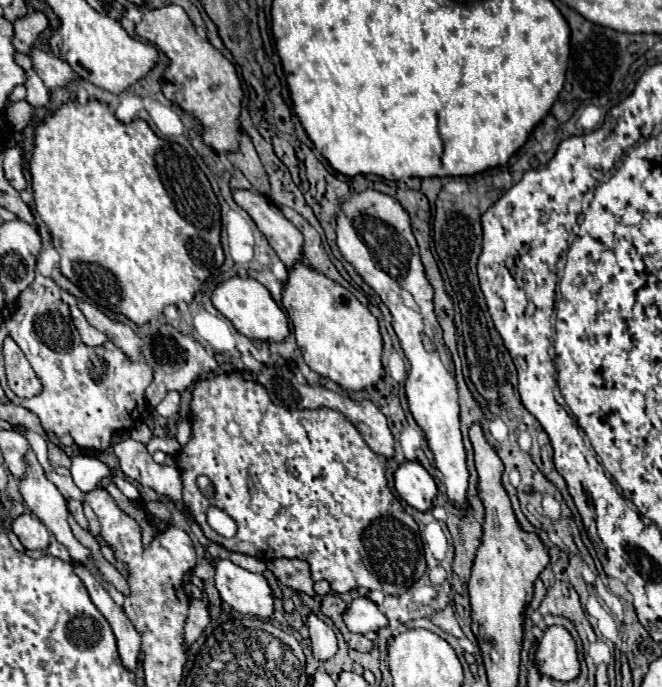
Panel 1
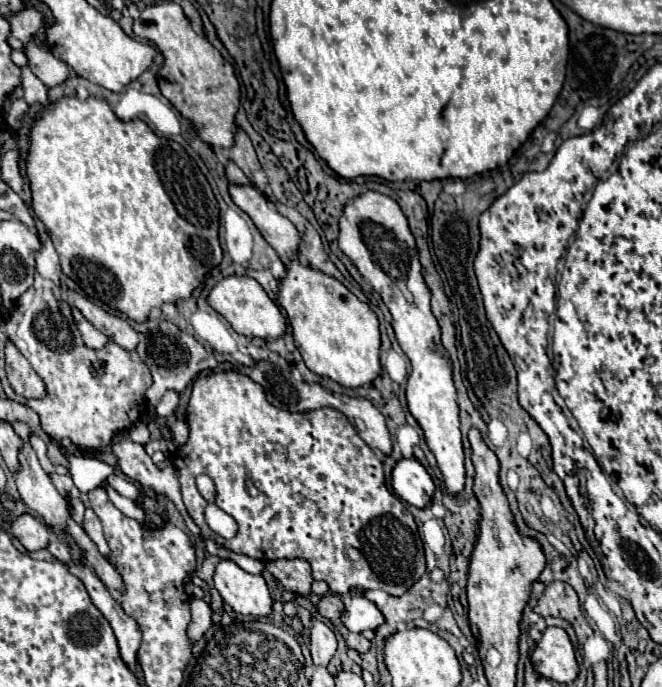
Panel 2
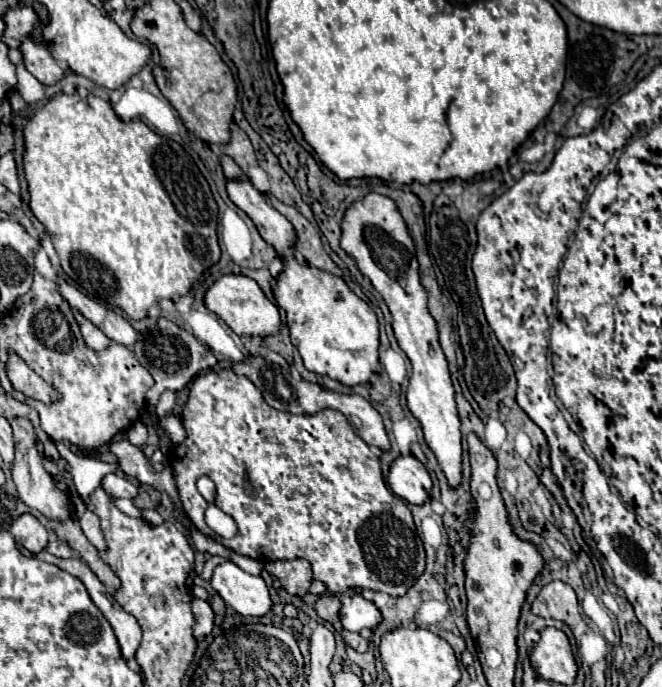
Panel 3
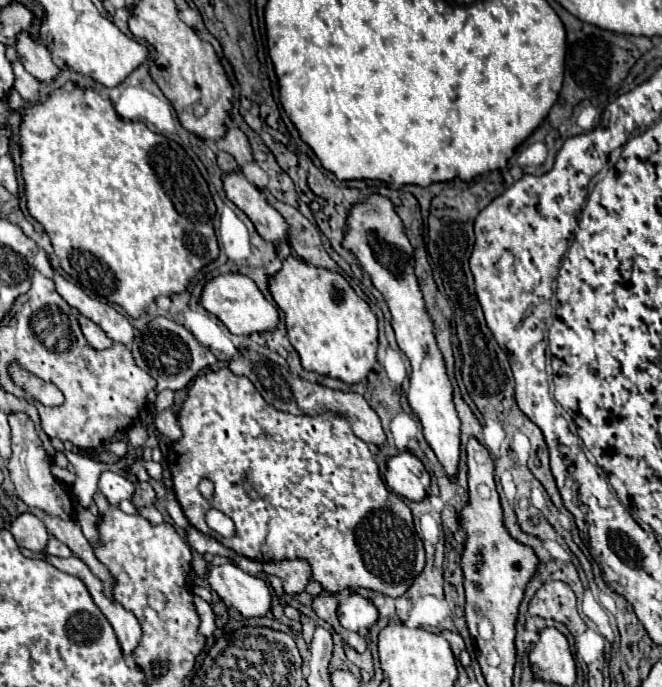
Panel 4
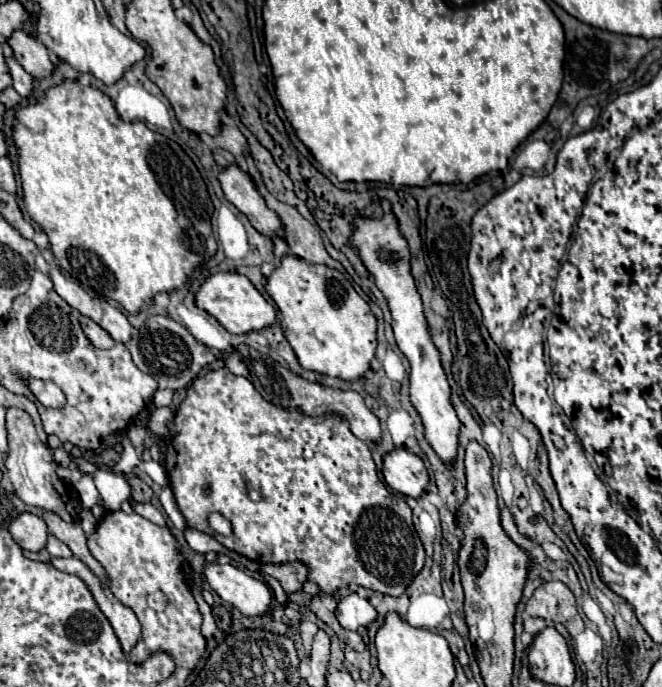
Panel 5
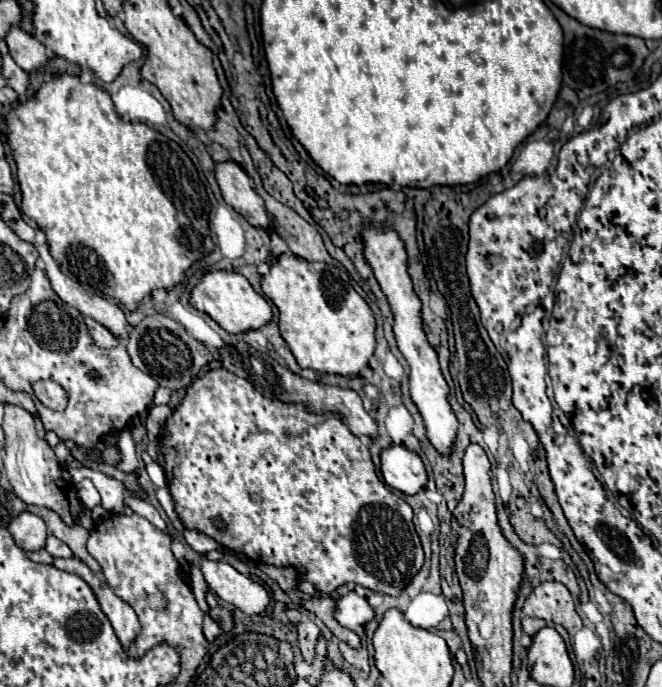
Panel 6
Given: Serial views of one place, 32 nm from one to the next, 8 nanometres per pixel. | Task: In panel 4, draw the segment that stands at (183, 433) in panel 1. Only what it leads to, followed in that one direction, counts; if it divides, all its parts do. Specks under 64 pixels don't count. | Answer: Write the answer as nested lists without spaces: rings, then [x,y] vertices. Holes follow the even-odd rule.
[[[170,409],[155,415],[154,426],[162,435],[170,436],[172,442],[179,440],[182,436],[177,416]]]

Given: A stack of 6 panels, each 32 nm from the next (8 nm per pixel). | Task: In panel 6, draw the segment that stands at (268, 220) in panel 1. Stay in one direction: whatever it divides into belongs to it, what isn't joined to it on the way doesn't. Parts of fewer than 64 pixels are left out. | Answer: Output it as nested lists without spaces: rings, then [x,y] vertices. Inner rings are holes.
[[[234,160],[216,162],[214,170],[216,170],[216,180],[220,186],[222,198],[230,208],[242,214],[252,226],[258,226],[264,230],[274,228],[268,212],[264,210],[262,198],[250,186],[250,178],[246,176],[240,164],[236,164]]]

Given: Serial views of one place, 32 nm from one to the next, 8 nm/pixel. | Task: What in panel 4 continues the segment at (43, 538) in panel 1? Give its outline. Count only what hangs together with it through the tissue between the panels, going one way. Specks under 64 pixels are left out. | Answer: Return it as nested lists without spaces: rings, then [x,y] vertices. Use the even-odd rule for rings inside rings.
[[[20,514],[12,526],[10,532],[14,536],[14,540],[18,542],[18,546],[32,550],[32,552],[42,552],[46,548],[48,542],[48,532],[46,526],[40,518],[36,518],[34,514]]]

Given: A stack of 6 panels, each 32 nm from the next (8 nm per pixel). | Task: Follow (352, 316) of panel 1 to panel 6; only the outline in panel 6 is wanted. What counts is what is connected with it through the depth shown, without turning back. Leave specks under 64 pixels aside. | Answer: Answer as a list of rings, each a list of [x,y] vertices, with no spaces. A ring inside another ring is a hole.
[[[280,254],[262,276],[262,292],[278,308],[278,330],[290,346],[298,366],[318,372],[356,376],[374,354],[374,316],[362,296],[352,288],[346,270],[308,262],[300,256]]]

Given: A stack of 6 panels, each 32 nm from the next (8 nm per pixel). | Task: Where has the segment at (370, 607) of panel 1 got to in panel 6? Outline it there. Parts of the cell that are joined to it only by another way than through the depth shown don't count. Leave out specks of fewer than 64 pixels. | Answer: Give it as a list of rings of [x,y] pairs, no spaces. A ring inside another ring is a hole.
[[[346,592],[338,598],[334,618],[344,626],[344,628],[356,628],[366,624],[368,620],[374,618],[374,610],[366,602],[366,598],[358,596],[356,592]]]

